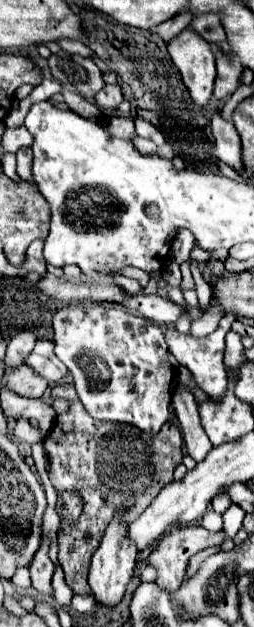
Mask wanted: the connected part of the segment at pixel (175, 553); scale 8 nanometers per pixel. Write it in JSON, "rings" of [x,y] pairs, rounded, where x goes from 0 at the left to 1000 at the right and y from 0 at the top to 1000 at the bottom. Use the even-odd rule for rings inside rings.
{"rings":[[[752,836],[728,842],[681,842],[665,852],[650,852],[618,874],[587,884],[587,900],[618,906],[610,928],[673,944],[689,944],[728,919],[728,906],[744,890],[768,880],[791,880],[823,871],[870,871],[886,861],[886,848],[854,845],[807,845],[783,836]]]}

